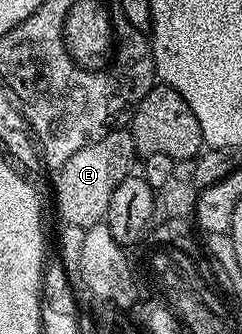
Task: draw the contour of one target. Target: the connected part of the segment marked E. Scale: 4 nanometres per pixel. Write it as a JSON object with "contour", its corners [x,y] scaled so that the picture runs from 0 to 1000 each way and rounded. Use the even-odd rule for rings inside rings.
{"contour":[[[483,380],[421,416],[339,440],[248,506],[227,509],[231,530],[231,638],[264,674],[339,680],[347,689],[380,674],[417,671],[442,653],[455,596],[504,548],[550,515],[545,491],[570,482],[562,431],[525,383]]]}

